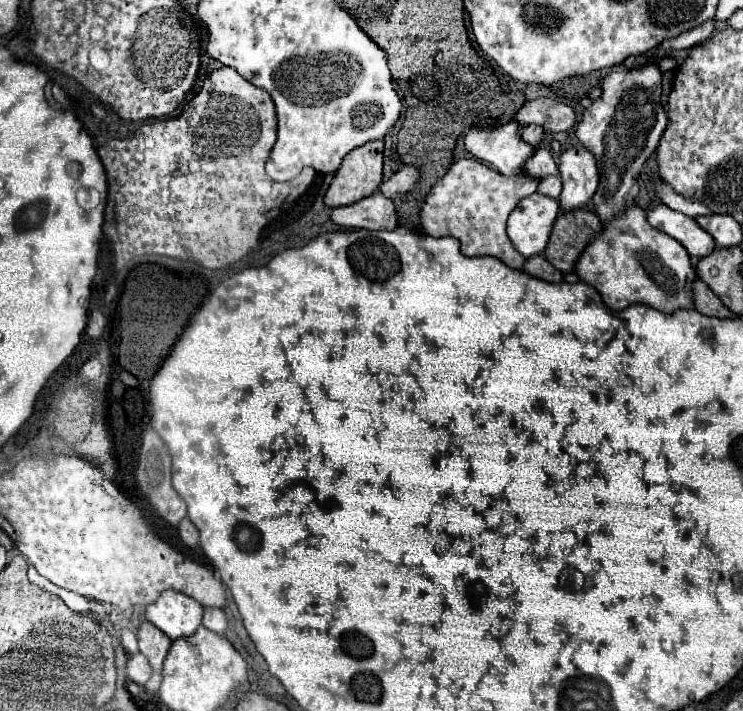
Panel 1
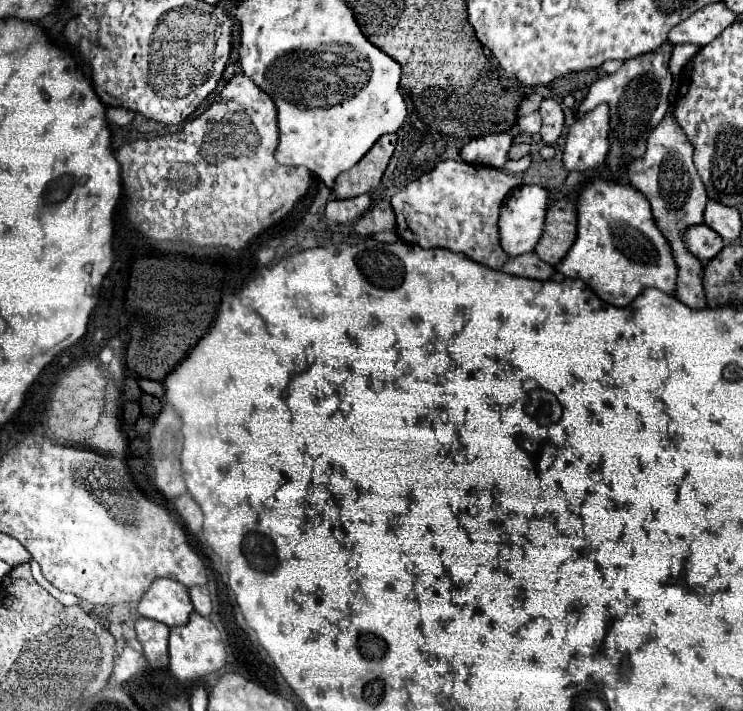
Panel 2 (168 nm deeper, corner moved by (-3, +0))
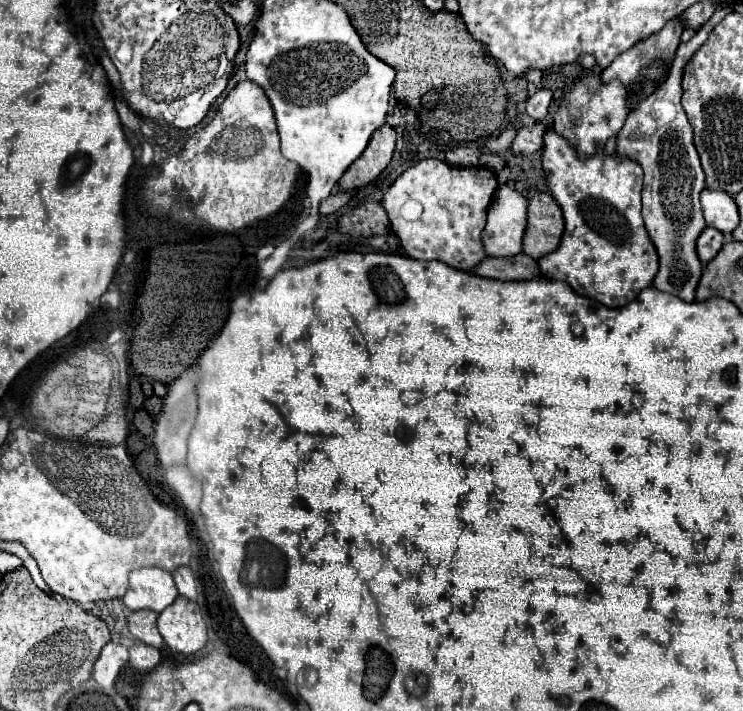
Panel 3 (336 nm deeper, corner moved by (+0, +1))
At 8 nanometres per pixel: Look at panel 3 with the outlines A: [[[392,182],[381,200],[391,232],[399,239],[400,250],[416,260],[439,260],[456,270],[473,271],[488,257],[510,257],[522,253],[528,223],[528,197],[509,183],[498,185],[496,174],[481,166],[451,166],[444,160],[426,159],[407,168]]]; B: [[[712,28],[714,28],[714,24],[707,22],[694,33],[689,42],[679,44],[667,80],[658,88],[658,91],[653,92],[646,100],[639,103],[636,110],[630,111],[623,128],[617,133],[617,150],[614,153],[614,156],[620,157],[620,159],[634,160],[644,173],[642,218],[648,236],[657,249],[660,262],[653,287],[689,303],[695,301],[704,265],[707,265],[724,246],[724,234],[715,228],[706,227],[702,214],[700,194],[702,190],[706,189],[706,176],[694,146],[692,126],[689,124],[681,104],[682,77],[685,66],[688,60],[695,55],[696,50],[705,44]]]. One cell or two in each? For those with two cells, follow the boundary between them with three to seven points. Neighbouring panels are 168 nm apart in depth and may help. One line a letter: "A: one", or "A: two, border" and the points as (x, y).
A: two, border (498, 185), (488, 205), (485, 225), (481, 234), (483, 249), (488, 256)
B: two, border (706, 227), (695, 240), (695, 251), (703, 265)

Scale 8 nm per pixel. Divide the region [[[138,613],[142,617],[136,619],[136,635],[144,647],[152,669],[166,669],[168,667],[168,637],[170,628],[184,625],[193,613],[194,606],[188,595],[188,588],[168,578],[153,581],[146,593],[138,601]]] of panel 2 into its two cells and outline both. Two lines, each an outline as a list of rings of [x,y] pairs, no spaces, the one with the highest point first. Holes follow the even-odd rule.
[[[168,578],[153,581],[137,606],[142,617],[160,621],[169,628],[186,624],[194,609],[188,588]]]
[[[146,617],[136,619],[136,635],[144,647],[152,669],[166,669],[168,667],[168,625],[153,621]]]

